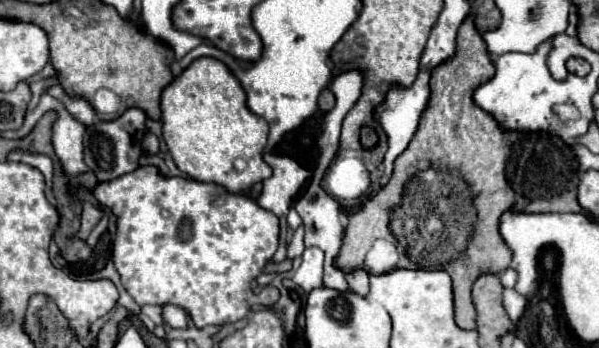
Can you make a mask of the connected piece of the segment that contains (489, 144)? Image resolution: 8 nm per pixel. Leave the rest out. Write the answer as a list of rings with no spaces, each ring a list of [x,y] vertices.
[[[469,16],[463,26],[459,28],[457,34],[457,52],[451,60],[443,62],[441,66],[435,68],[431,76],[431,100],[427,110],[423,112],[419,130],[415,138],[411,140],[411,146],[395,160],[395,174],[387,186],[379,190],[379,194],[371,200],[367,200],[359,212],[349,214],[349,224],[345,228],[345,240],[341,244],[339,254],[333,260],[333,266],[343,270],[343,272],[353,272],[353,270],[365,270],[365,254],[373,246],[377,238],[393,238],[389,230],[389,222],[393,212],[401,206],[403,198],[403,188],[405,184],[419,172],[427,168],[447,168],[447,170],[459,170],[461,178],[469,184],[473,202],[477,208],[477,224],[471,234],[471,242],[465,252],[461,252],[455,260],[445,264],[445,270],[451,274],[453,280],[453,298],[455,298],[455,324],[463,330],[475,330],[475,306],[471,300],[471,286],[473,282],[483,276],[483,274],[501,274],[509,268],[511,264],[511,250],[505,246],[501,234],[499,234],[499,218],[505,210],[509,208],[519,208],[523,212],[583,212],[583,208],[577,202],[577,184],[579,184],[579,172],[577,172],[577,158],[559,136],[553,134],[511,134],[499,130],[499,124],[491,114],[475,106],[473,102],[473,90],[479,86],[479,76],[483,76],[483,70],[493,70],[493,62],[487,54],[487,44],[483,42],[481,34],[473,26],[473,18]]]

